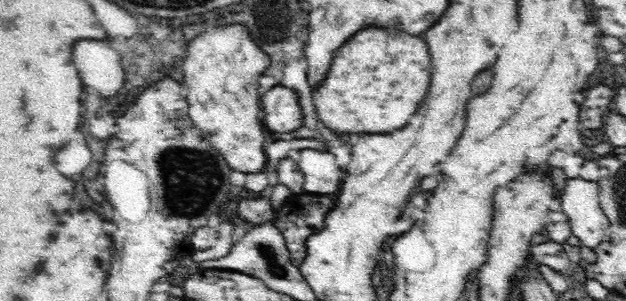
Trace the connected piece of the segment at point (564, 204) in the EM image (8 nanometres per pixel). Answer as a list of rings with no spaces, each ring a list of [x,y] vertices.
[[[569,179],[561,193],[561,209],[567,217],[571,234],[583,246],[597,247],[605,241],[606,215],[599,207],[599,188],[595,181]]]

